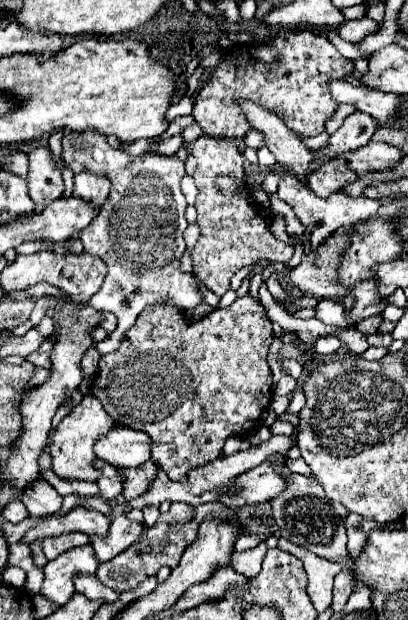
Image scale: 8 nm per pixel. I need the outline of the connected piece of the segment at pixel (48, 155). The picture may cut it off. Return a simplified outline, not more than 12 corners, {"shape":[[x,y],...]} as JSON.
{"shape":[[52,152],[30,156],[28,188],[36,204],[48,206],[64,192]]}

